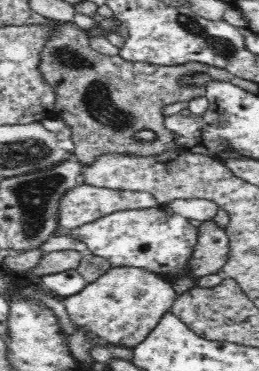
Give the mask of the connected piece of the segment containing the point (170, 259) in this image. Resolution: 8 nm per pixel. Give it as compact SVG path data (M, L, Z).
M159 205L158 207L140 210L116 211L73 230L57 228L54 235L72 235L75 239L83 241L88 247L87 250L91 253L99 257L105 257L110 262L110 267L133 266L143 268L161 274L169 283L172 283L175 276L186 274L186 263L192 254L194 245L197 243L198 229L186 217L166 209L164 205Z

